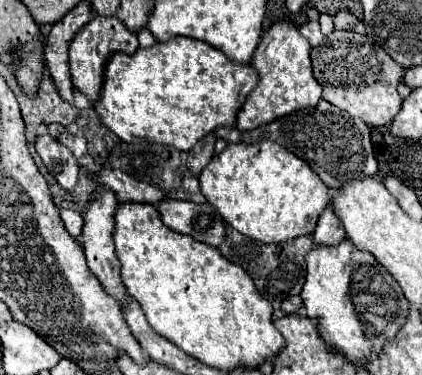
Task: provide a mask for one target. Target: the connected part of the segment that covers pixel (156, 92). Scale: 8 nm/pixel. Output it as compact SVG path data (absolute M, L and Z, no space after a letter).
M175 37L149 49L137 49L135 55L115 53L107 61L105 83L95 111L103 125L127 143L145 139L171 145L177 151L189 151L217 127L235 125L237 113L257 81L259 73L251 63L231 61L205 41Z

